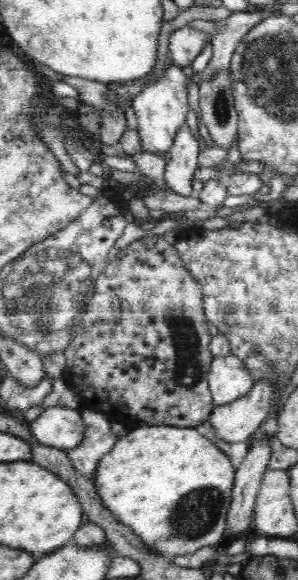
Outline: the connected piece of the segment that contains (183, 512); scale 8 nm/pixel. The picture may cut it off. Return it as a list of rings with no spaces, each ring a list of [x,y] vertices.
[[[145,426],[130,428],[125,438],[116,440],[111,450],[103,455],[103,458],[96,464],[94,473],[92,474],[92,484],[95,485],[96,493],[100,498],[103,508],[111,512],[112,516],[123,524],[126,528],[131,529],[132,534],[137,536],[142,542],[144,548],[148,552],[159,553],[159,556],[172,560],[173,558],[183,558],[183,554],[193,553],[203,546],[212,546],[217,544],[225,530],[228,529],[226,522],[227,511],[230,509],[232,502],[232,489],[235,484],[236,469],[231,464],[227,454],[219,449],[213,442],[205,436],[202,436],[194,427],[179,427],[179,426]]]

